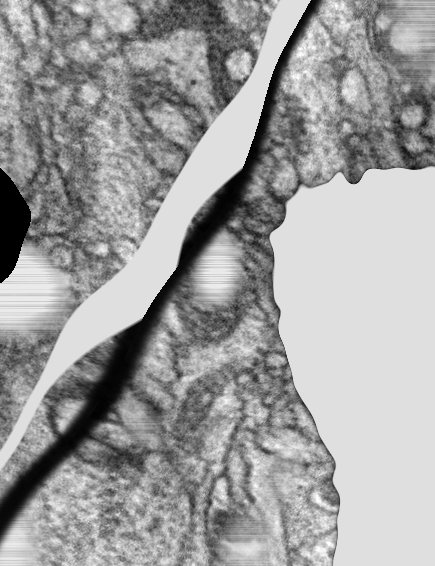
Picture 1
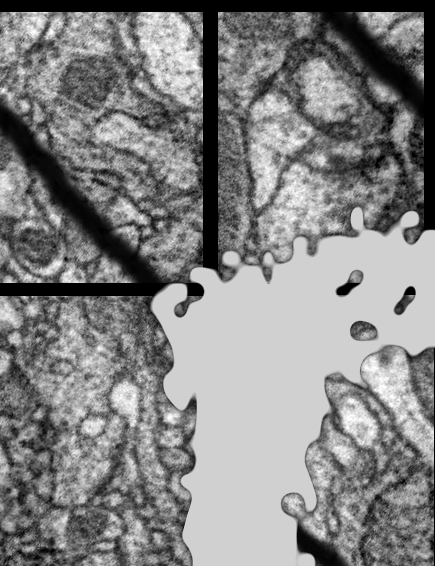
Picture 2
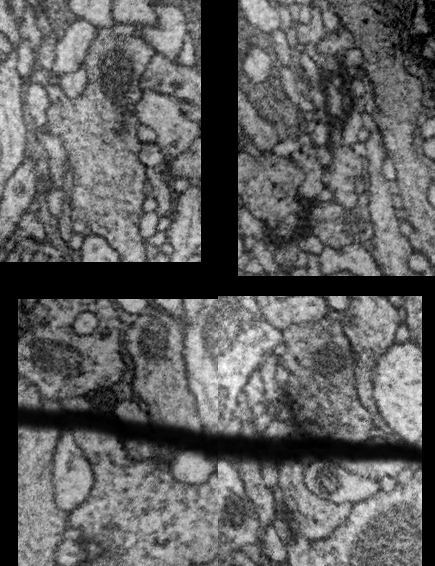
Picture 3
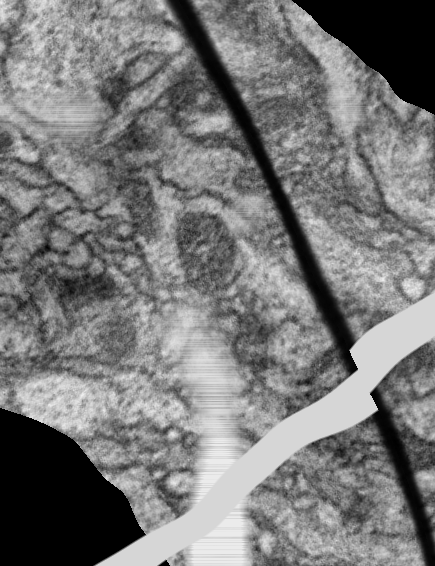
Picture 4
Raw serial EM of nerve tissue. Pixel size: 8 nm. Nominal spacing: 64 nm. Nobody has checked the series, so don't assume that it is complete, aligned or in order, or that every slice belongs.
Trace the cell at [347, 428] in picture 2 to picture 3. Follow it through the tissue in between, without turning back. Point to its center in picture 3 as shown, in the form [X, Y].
[163, 114]

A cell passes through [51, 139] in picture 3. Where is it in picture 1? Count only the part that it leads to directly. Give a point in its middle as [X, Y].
[61, 130]

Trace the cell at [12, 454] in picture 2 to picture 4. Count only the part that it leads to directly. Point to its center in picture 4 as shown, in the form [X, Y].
[330, 376]

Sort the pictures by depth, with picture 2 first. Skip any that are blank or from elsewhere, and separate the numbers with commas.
2, 1, 4, 3

